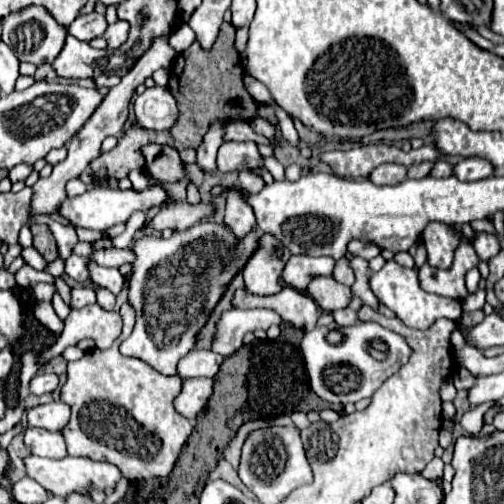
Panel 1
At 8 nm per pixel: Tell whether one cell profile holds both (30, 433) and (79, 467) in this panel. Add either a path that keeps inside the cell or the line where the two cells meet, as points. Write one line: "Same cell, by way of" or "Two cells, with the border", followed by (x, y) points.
Two cells, with the border (29, 454), (47, 457), (50, 459), (61, 459), (65, 458), (65, 456), (68, 455)

